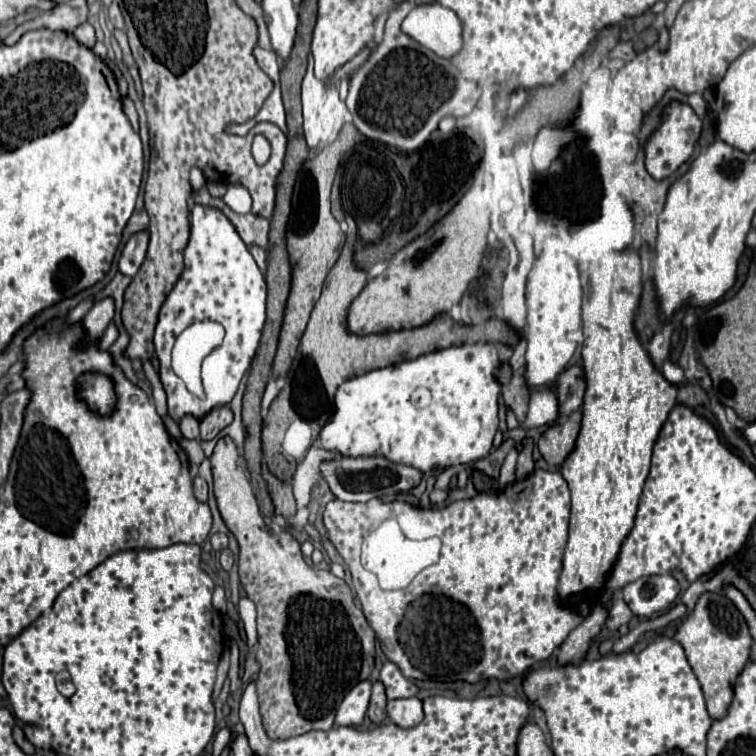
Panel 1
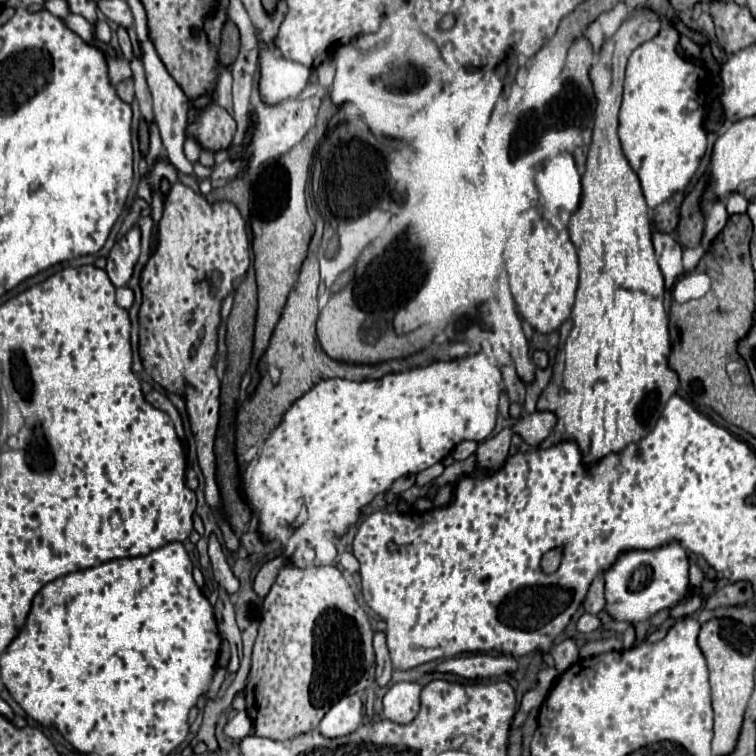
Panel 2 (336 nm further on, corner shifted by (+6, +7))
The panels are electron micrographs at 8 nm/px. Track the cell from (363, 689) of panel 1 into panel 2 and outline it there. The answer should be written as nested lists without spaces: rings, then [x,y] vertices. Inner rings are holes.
[[[352,694],[338,700],[320,722],[320,734],[326,738],[348,736],[362,724],[362,700]]]

